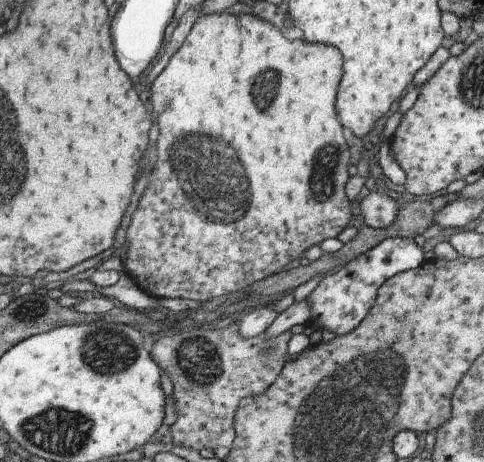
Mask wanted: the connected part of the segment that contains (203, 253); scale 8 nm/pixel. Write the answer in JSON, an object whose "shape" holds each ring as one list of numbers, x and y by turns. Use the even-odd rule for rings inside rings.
{"shape":[[250,14,201,15,191,32,190,38,187,38,180,52,172,57,164,74,154,82,152,100,160,116,160,128,162,128,162,136,158,144,160,154,158,154,158,166,152,172,150,186,132,220,132,230,127,240,131,244,131,250,125,266,127,273,137,281,139,287,150,295,155,295,157,298,197,300,208,304,214,299,236,295,268,279,268,276,272,277,285,271,296,265,310,246,320,245,320,242,326,238,338,237,338,232,346,229,346,224,350,220,348,220,348,198,344,186,348,182,350,150,344,140,344,128,338,122,338,114,334,108,336,92,342,78,342,56,336,48,326,44,310,44,303,39,288,40,280,28],[264,88,268,90,268,112,260,104,260,100,264,98,260,90]]}

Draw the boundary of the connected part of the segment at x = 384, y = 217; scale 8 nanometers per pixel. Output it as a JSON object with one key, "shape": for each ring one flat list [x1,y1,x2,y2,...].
{"shape":[[371,193,361,201,362,216,368,227,372,229,384,229,388,227,398,215,401,203,385,193]]}

